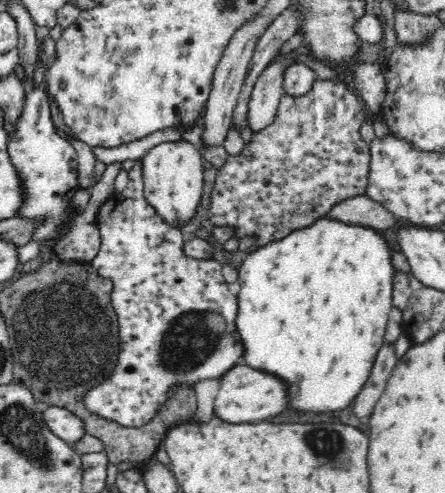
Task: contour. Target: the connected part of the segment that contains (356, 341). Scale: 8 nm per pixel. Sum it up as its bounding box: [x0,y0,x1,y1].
[235,217,396,414]

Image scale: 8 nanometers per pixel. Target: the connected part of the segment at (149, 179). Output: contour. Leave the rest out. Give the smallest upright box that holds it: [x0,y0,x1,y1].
[142,138,204,227]

